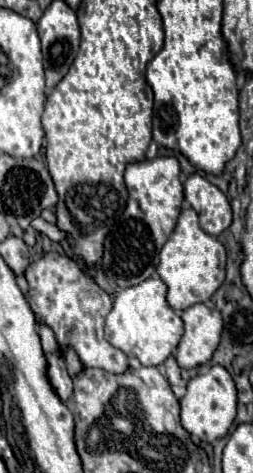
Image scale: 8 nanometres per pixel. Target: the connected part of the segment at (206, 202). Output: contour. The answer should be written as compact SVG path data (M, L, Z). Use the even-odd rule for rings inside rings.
M191 174L185 180L183 188L185 188L185 200L199 214L201 228L207 234L219 236L223 230L231 226L231 218L233 218L231 206L225 194L215 184L211 184L199 174Z

